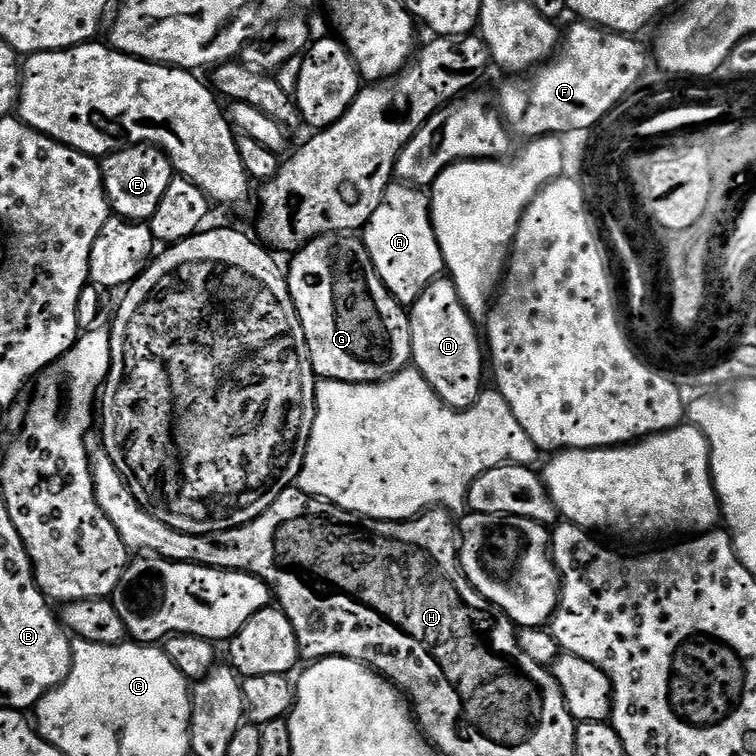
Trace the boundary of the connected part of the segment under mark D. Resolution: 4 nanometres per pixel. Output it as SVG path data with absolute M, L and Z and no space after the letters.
M450 278L436 280L410 306L410 330L412 331L412 364L430 382L434 394L442 398L447 408L469 408L485 391L484 372L486 376L486 356L482 351L482 340L476 337L473 317L462 306L462 298L458 298L458 290Z

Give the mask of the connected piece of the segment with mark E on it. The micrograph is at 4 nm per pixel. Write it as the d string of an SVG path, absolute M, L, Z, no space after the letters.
M130 144L127 148L111 152L100 160L100 169L109 209L121 220L137 222L151 220L174 175L170 158L163 148L157 148L155 144Z

